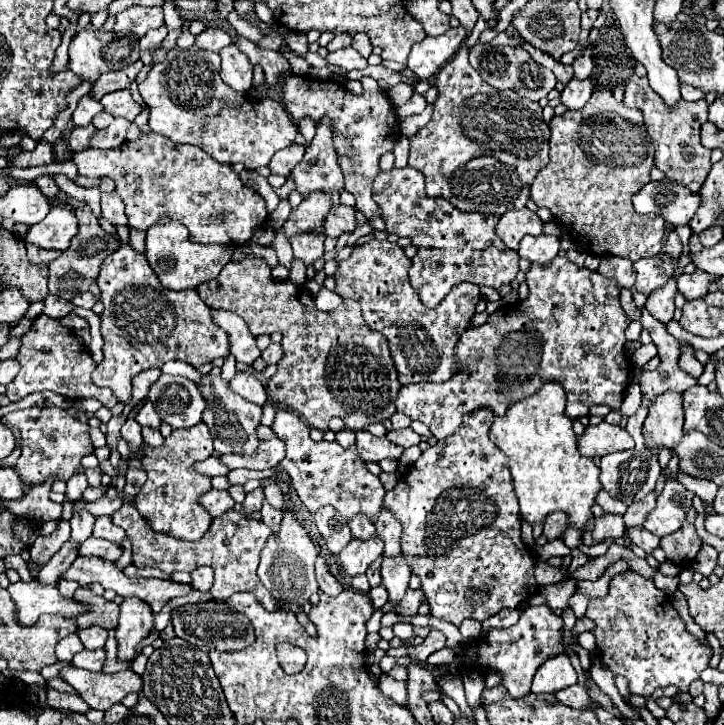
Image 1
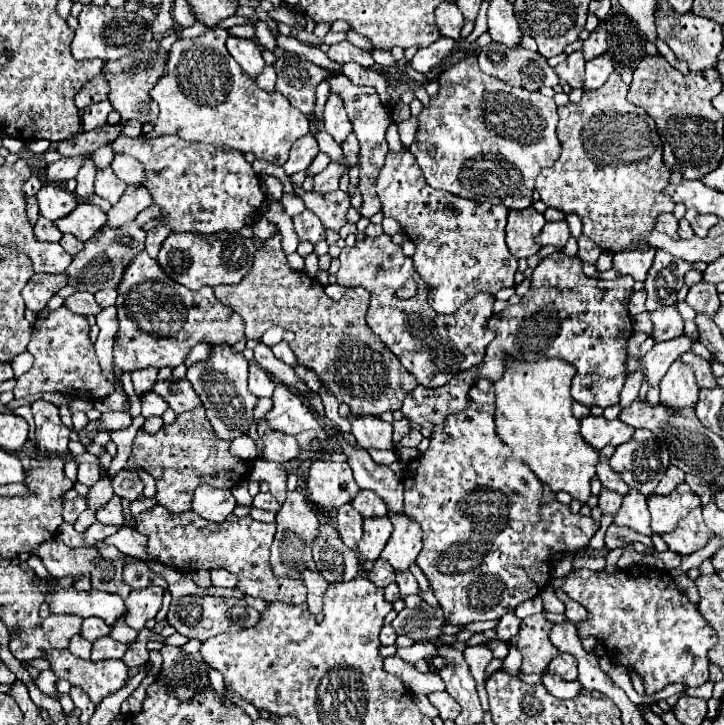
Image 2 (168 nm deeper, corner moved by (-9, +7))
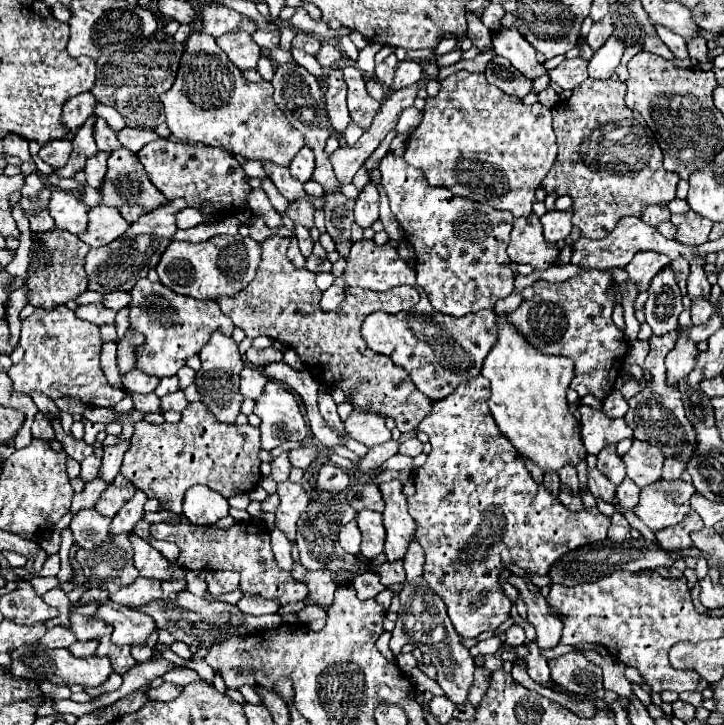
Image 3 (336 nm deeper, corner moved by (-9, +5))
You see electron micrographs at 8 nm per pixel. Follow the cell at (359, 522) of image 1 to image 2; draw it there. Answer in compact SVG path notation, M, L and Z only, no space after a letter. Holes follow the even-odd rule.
M359 491L355 501L351 501L351 505L363 517L383 517L383 515L387 515L387 505L383 505L383 499L377 493L371 493L371 491Z

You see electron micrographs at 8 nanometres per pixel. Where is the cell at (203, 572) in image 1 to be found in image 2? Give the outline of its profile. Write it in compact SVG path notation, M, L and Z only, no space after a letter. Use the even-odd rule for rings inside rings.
M213 569L211 571L211 581L215 587L235 587L237 585L237 577L229 571L223 571L223 569Z

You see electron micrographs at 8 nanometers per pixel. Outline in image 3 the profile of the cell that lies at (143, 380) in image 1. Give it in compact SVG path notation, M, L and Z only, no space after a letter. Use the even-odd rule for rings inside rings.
M131 371L121 377L123 387L131 393L153 393L153 389L159 385L159 379L151 379L151 375L143 375L143 371Z

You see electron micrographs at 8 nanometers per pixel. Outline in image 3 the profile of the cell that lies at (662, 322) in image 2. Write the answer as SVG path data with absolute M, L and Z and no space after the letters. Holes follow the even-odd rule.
M679 329L671 331L662 337L652 335L649 344L650 350L644 361L644 368L651 371L653 381L647 385L647 389L643 389L639 395L629 399L629 411L625 415L627 425L633 429L635 437L647 443L655 443L655 447L659 447L665 457L681 457L685 463L693 457L695 449L697 449L697 431L693 427L693 423L687 419L685 415L685 407L681 401L679 391L671 391L665 383L665 358L669 351L675 347L679 337Z

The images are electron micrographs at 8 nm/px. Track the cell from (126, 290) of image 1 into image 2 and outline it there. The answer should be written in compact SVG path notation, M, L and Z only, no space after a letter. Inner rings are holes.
M141 251L131 265L125 269L123 281L119 285L119 297L117 297L117 313L119 313L119 331L115 337L115 365L123 371L137 371L145 367L171 367L175 369L185 361L189 351L197 343L229 343L235 345L245 333L243 333L243 319L225 305L219 305L219 301L213 295L211 287L203 287L197 291L189 291L187 287L171 281L159 267L155 259L151 259L145 251Z

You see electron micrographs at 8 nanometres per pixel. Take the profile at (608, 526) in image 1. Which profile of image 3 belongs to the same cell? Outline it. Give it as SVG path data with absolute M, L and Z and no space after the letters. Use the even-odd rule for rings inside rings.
M597 469L589 471L589 491L595 499L603 499L607 503L613 503L615 499L615 485Z

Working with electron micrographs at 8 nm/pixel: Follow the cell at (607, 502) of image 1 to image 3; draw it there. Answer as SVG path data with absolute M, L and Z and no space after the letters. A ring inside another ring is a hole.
M607 447L597 455L597 469L613 483L619 485L625 479L625 467L621 457L615 453L615 447Z

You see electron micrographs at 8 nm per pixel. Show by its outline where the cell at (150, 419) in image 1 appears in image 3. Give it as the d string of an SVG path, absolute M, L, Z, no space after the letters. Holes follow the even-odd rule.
M133 393L133 403L135 403L135 409L143 411L143 413L149 413L149 411L159 411L161 403L159 403L159 397L149 393L149 395L139 395L139 393Z

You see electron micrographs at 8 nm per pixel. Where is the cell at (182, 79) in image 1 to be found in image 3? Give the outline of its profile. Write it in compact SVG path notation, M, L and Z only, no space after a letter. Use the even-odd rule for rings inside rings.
M191 33L179 61L173 87L161 95L171 135L185 143L203 143L221 147L245 159L271 161L287 167L303 147L299 133L273 101L273 85L269 81L251 83L227 59L215 37Z

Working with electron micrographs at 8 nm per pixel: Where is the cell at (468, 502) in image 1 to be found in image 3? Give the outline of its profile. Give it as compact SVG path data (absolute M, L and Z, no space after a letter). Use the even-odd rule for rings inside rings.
M477 375L475 379L469 379L467 383L461 383L447 399L441 399L441 401L435 401L433 403L431 413L417 427L419 431L425 431L429 435L429 443L431 443L433 449L431 449L431 453L427 457L427 463L417 469L417 475L415 475L415 489L417 491L415 491L415 495L413 497L407 497L407 501L409 501L409 513L417 521L415 539L421 543L421 547L425 551L423 579L429 583L429 587L447 605L447 613L449 613L449 617L453 621L453 627L455 627L455 631L461 637L477 637L483 631L495 631L501 623L505 623L509 619L509 611L513 607L513 601L505 595L503 587L499 585L501 571L509 569L509 565L517 565L517 567L521 567L523 571L527 571L531 575L547 575L549 573L549 567L561 555L565 555L567 551L573 551L575 547L581 547L583 543L593 543L593 541L605 539L607 537L607 529L611 525L611 519L605 517L603 513L599 513L597 509L583 509L579 513L569 511L563 503L559 503L557 499L553 499L551 493L543 485L537 485L533 481L531 473L525 467L525 459L515 451L515 447L511 447L511 443L507 443L507 439L503 439L503 435L499 435L499 429L495 427L495 421L491 419L491 411L489 411L489 403L487 401L489 401L489 383L487 383L487 379L483 375Z

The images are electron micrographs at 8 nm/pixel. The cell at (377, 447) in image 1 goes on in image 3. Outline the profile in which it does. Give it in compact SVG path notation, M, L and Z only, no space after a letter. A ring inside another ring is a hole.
M353 409L353 413L345 421L345 431L349 437L353 437L355 441L367 447L373 447L391 439L391 431L385 427L385 421L381 415L359 411L359 409Z

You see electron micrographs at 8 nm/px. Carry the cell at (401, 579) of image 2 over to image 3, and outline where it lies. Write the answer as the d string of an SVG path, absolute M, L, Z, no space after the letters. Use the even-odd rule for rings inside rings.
M395 561L395 563L383 563L377 569L373 569L381 575L381 583L385 587L393 585L393 583L403 583L407 579L405 569L403 569L403 561Z

